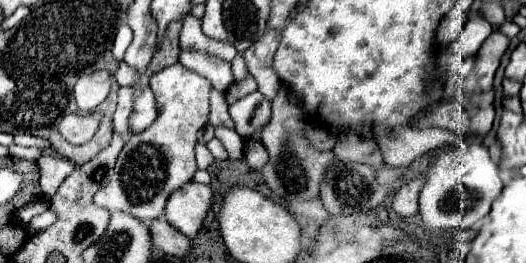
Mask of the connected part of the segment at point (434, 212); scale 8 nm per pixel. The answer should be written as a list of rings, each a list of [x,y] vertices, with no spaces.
[[[459,142],[453,150],[435,156],[427,168],[425,184],[419,194],[419,214],[425,228],[461,230],[475,226],[491,210],[493,200],[503,190],[499,164],[491,158],[487,146]]]

